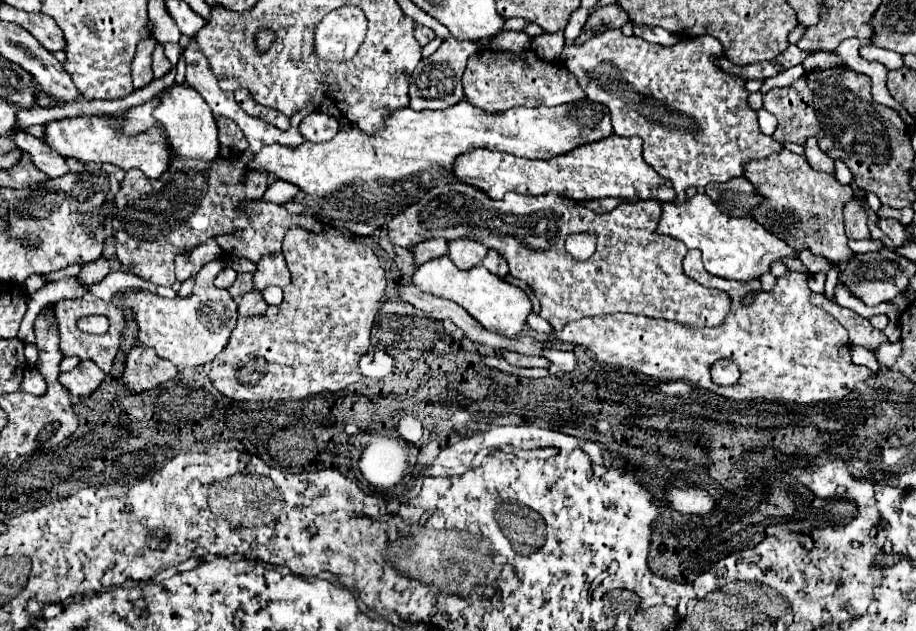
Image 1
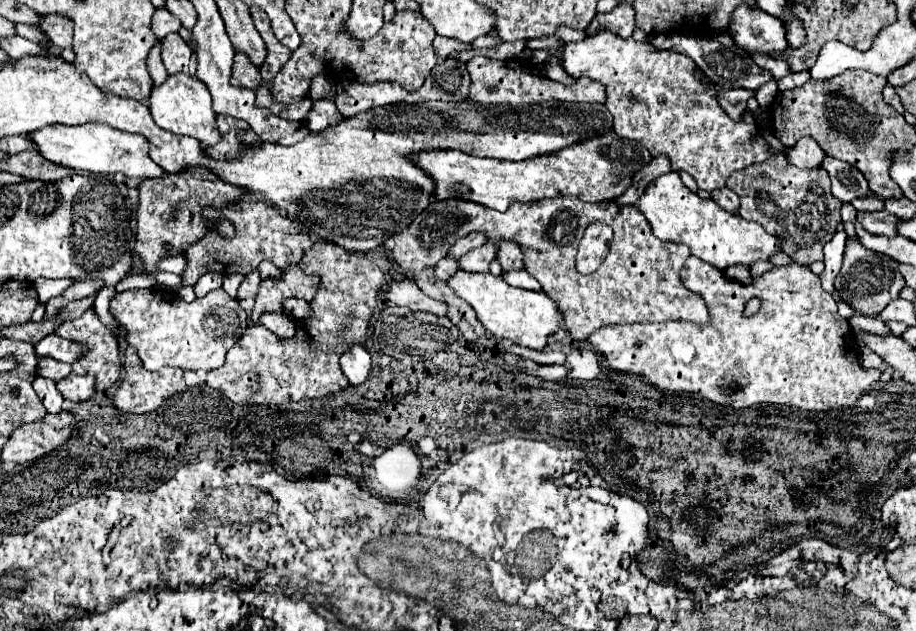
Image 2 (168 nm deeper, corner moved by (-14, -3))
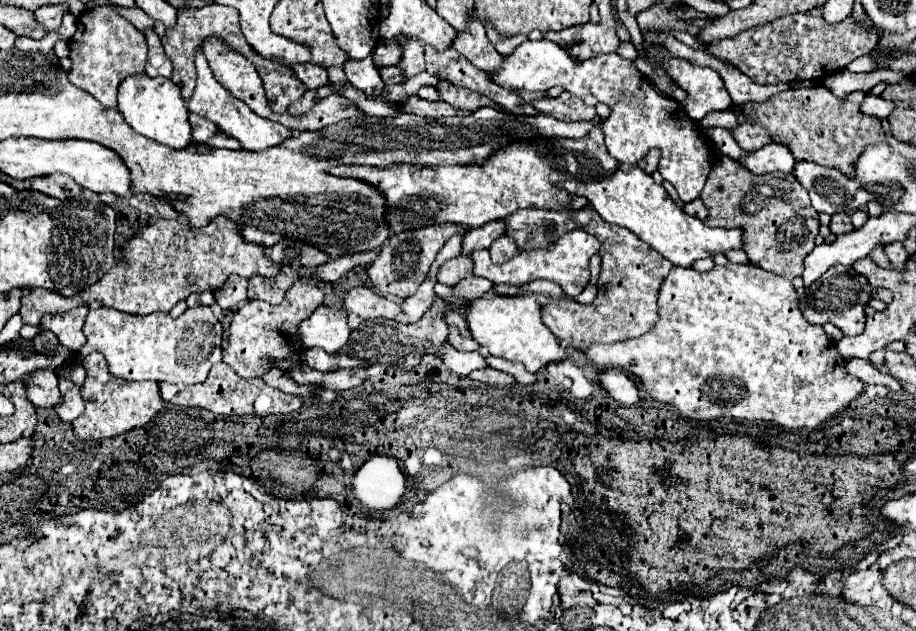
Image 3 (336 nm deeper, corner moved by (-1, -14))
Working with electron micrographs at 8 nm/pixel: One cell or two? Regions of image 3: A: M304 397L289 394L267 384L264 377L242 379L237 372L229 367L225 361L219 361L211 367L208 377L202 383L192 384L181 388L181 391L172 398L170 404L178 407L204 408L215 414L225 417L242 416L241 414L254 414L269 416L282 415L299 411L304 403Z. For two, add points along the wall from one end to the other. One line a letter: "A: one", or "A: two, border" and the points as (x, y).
A: one

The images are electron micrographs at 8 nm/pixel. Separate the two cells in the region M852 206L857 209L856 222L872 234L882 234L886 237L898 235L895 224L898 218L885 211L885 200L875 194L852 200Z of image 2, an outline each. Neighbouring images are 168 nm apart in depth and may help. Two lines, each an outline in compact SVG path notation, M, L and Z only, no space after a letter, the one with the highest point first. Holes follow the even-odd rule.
M875 194L854 199L851 204L857 211L874 212L885 210L885 200L876 197Z
M857 211L855 220L866 232L882 234L888 238L898 235L898 232L895 230L898 218L888 213L888 211Z

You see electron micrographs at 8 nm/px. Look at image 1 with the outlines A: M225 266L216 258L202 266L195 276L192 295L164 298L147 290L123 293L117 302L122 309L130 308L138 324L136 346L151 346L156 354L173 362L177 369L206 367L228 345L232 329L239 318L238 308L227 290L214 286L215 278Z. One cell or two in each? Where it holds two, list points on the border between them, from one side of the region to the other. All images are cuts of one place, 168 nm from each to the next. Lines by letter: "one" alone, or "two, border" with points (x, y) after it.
A: one

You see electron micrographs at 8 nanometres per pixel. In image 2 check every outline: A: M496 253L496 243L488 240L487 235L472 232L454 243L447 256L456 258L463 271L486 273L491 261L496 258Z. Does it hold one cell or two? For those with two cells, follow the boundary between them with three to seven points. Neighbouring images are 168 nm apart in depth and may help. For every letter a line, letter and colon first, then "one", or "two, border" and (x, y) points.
A: two, border (488, 240), (475, 248), (467, 250), (457, 259)

